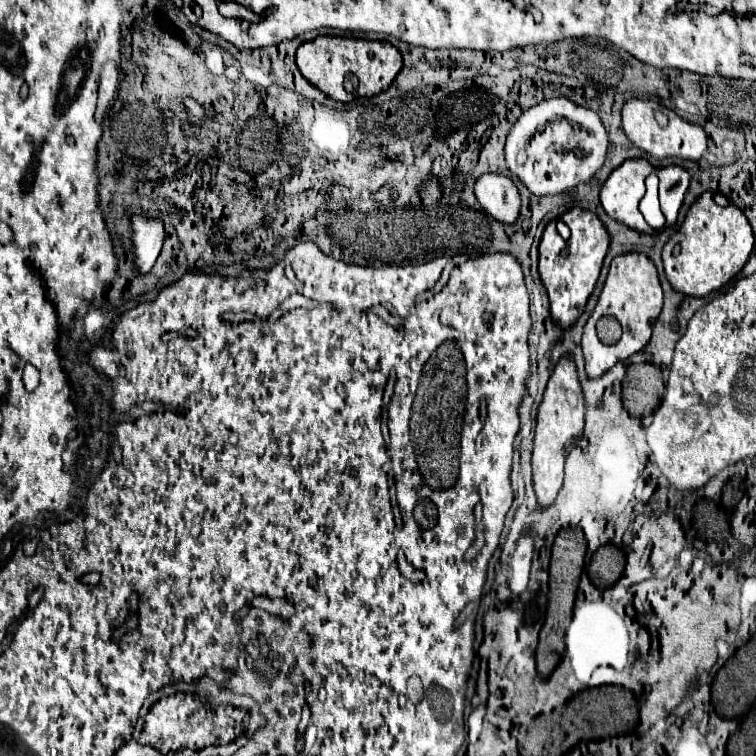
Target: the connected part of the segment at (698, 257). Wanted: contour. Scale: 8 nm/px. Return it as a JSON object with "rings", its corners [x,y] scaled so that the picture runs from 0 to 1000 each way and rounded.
{"rings":[[[931,254],[910,278],[899,304],[881,320],[876,331],[881,368],[894,386],[929,394],[952,384],[966,373],[992,341],[997,312],[989,288],[968,270],[947,270],[942,254]]]}

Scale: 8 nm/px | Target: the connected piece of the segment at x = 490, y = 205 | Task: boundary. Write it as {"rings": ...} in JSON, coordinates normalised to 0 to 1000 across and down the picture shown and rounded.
{"rings":[[[640,230],[627,246],[630,262],[646,283],[667,296],[683,294],[688,283],[688,257],[680,241],[664,230]]]}

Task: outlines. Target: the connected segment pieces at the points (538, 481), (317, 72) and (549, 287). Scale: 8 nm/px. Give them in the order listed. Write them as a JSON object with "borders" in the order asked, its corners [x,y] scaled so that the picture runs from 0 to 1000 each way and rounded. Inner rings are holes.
{"borders":[[[[743,474],[725,503],[720,529],[709,550],[704,622],[706,622],[706,653],[714,672],[730,669],[738,651],[743,648],[746,608],[749,608],[749,601],[757,595],[759,585],[770,577],[770,566],[772,566],[772,524],[765,505],[762,484],[754,474]]],[[[429,48],[402,56],[392,69],[392,85],[399,101],[423,122],[447,135],[463,135],[468,130],[492,130],[513,119],[532,93],[532,74],[516,56]]],[[[757,275],[741,291],[751,296],[757,310],[751,317],[746,317],[741,312],[741,307],[735,304],[735,294],[728,294],[722,299],[714,328],[712,328],[714,331],[712,362],[714,362],[717,376],[722,378],[722,386],[728,394],[728,415],[730,415],[733,429],[738,429],[743,437],[749,437],[762,426],[762,421],[772,410],[772,405],[786,384],[807,315],[804,315],[799,296],[786,283],[778,283],[775,278]]]]}

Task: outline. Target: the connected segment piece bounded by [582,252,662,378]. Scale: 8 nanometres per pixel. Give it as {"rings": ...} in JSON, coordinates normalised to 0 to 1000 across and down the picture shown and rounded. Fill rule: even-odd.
{"rings":[[[841,333],[815,339],[807,349],[807,360],[799,373],[791,402],[788,402],[780,423],[772,431],[770,463],[772,463],[778,500],[794,500],[799,492],[804,492],[820,476],[828,476],[831,471],[852,463],[860,452],[862,429],[870,421],[873,410],[876,410],[876,378],[873,378],[865,347],[860,341],[854,341],[852,336],[841,336]],[[796,418],[812,418],[823,431],[823,439],[825,439],[823,450],[812,458],[796,455],[788,444],[788,426]]]}

